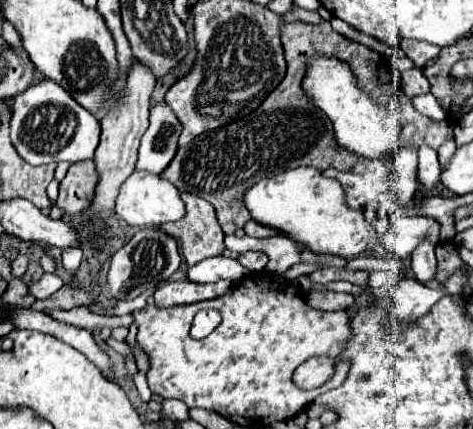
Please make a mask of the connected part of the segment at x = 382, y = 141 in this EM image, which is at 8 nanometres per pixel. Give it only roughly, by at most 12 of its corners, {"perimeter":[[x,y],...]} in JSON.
{"perimeter":[[308,62],[304,90],[332,120],[340,146],[392,154],[396,108],[356,86],[348,64]]}

